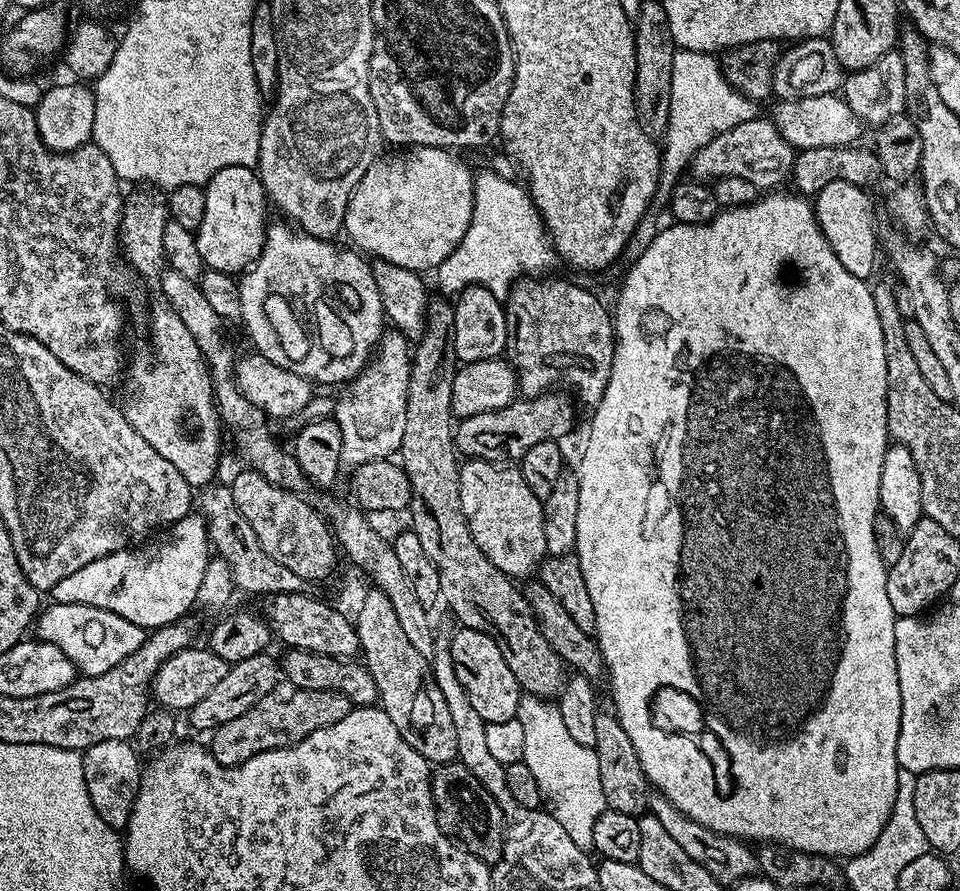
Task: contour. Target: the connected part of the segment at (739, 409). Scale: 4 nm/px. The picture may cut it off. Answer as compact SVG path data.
M772 190L761 195L753 204L747 204L745 208L721 210L713 220L705 224L669 223L669 228L662 229L645 246L644 253L625 274L620 297L616 300L616 312L614 308L614 362L604 397L595 405L593 412L596 413L592 416L588 441L584 444L580 468L576 472L578 526L574 554L580 559L582 578L586 578L586 590L590 590L590 599L594 602L594 637L605 660L607 679L612 679L612 700L616 703L614 711L622 722L622 728L628 733L630 742L634 742L634 750L638 750L638 762L642 762L642 770L648 775L648 781L655 791L663 794L684 814L715 832L735 836L745 842L764 840L760 842L793 848L796 852L809 852L829 858L851 858L870 850L882 834L883 827L894 810L898 774L901 770L898 762L898 730L902 726L902 698L898 690L898 670L894 654L894 626L898 617L894 614L894 606L890 606L890 597L886 595L889 565L884 563L878 550L874 530L874 522L881 511L882 462L890 443L886 418L886 346L882 344L882 326L878 323L878 309L874 306L871 287L865 281L854 278L854 274L850 274L850 270L846 270L846 266L838 262L838 254L830 250L830 242L826 242L818 226L813 201L799 194L791 195L787 196L784 190Z

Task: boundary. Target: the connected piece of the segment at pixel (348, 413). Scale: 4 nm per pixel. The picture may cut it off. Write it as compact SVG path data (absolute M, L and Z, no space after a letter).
M397 330L385 331L376 351L372 353L372 359L343 389L344 397L340 401L337 399L334 404L334 419L342 430L344 443L341 465L353 470L364 463L399 453L402 434L406 431L406 398L411 373L408 337Z

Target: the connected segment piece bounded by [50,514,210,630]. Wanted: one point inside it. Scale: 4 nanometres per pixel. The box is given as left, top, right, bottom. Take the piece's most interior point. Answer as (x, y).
(155, 585)

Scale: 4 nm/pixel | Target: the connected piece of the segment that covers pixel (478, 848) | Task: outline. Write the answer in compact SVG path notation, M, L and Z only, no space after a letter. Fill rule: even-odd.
M459 762L439 765L432 774L432 801L436 804L438 826L458 838L459 843L491 866L500 861L504 850L504 825L496 799L481 786L478 778Z

